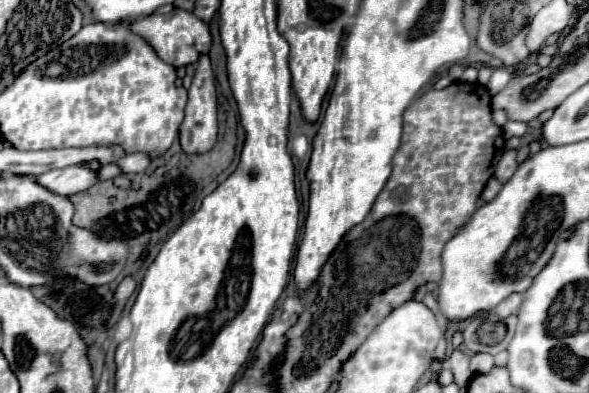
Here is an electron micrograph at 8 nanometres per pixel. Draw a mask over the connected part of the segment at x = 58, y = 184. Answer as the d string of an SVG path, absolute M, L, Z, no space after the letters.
M68 166L68 168L50 170L46 174L40 174L36 176L36 182L54 194L68 196L68 194L82 192L90 188L92 184L96 184L96 174L98 172L86 170L82 166Z

